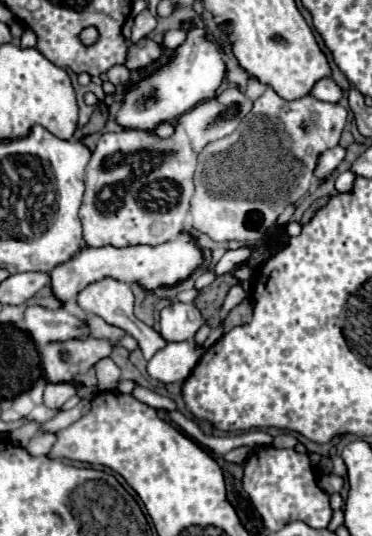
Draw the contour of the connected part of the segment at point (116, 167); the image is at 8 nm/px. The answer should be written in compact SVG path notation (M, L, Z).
M229 87L179 117L171 139L143 131L103 133L85 169L85 197L79 211L85 243L89 247L129 247L173 241L189 213L199 151L207 143L233 133L251 109L253 101L239 89Z

